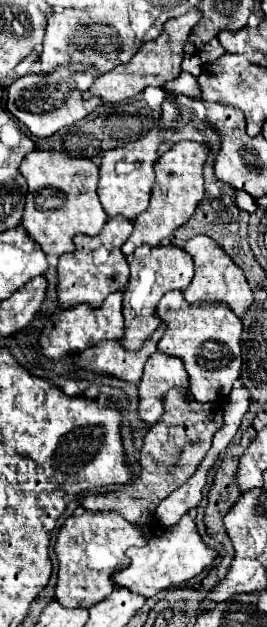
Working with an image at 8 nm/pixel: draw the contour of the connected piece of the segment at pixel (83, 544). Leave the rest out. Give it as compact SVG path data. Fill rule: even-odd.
M85 511L79 517L77 515L69 517L61 527L55 543L55 553L59 559L59 583L55 587L55 599L67 609L93 607L105 595L117 589L113 587L113 583L109 583L109 575L129 565L131 561L126 556L127 549L145 546L151 535L153 535L151 529L133 527L113 511Z

